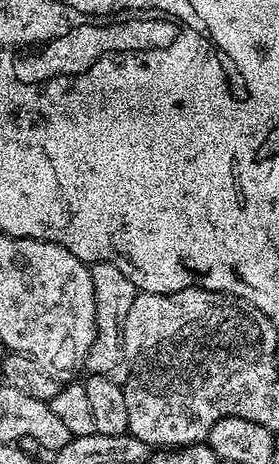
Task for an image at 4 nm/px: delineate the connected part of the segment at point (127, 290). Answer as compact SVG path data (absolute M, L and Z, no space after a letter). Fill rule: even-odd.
M95 263L89 268L91 281L95 285L95 321L97 336L85 358L84 370L89 375L107 377L122 385L129 381L129 362L123 345L123 325L127 321L127 312L139 294L138 289L114 263Z

